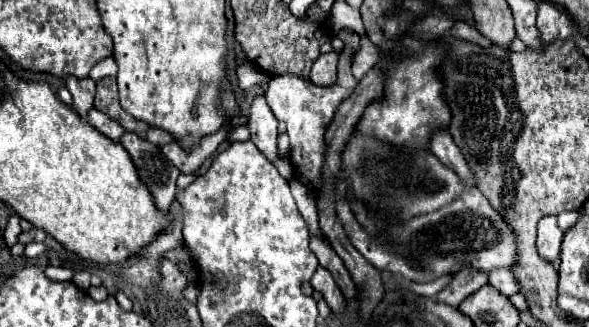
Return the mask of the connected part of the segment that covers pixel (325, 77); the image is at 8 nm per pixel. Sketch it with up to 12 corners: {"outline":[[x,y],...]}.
{"outline":[[336,52],[320,54],[310,80],[318,86],[336,82]]}

